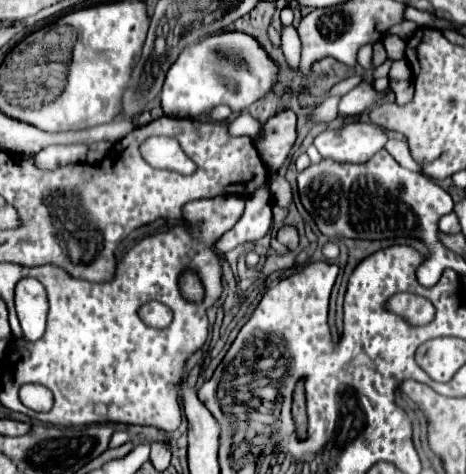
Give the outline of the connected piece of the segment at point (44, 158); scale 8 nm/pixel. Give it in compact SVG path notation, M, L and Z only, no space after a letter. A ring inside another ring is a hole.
M54 144L36 154L36 164L40 168L56 168L70 162L86 162L88 144Z

